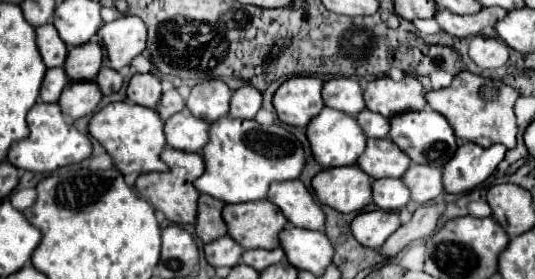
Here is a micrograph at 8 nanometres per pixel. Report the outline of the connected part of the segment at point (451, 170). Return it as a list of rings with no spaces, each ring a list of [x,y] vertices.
[[[475,143],[459,145],[455,157],[443,167],[445,193],[457,195],[481,185],[503,161],[505,151],[507,149],[503,145],[491,145],[487,149]]]

